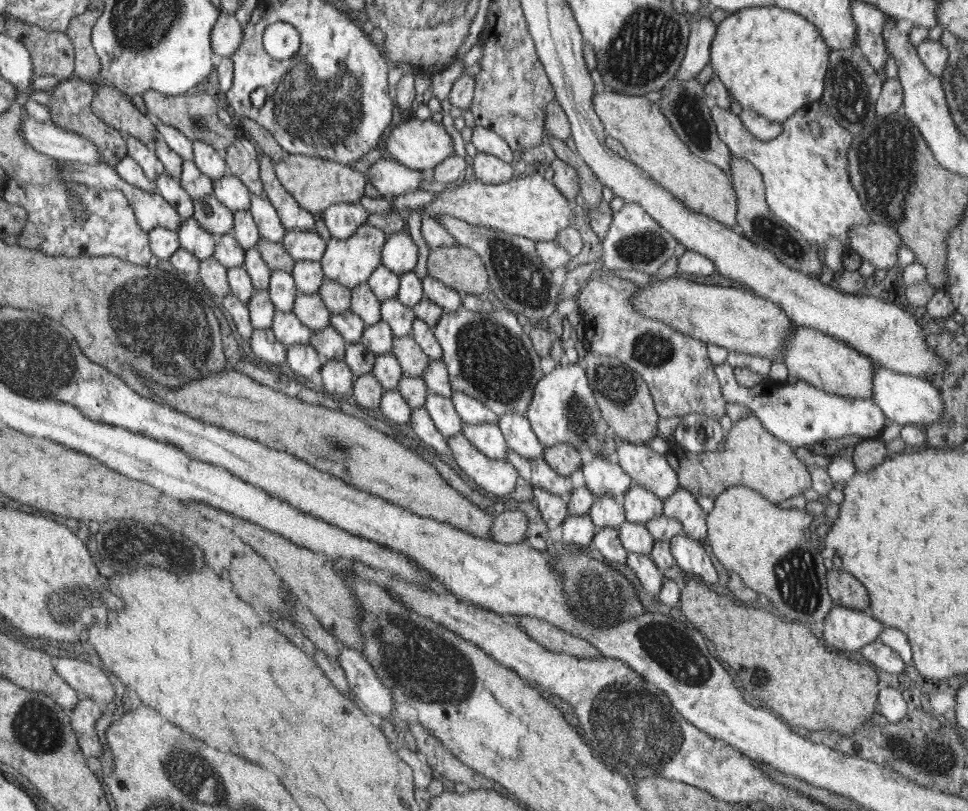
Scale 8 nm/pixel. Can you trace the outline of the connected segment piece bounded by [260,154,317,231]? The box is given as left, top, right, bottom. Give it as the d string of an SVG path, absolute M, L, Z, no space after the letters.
M268 155L260 156L260 176L267 189L268 201L274 206L284 228L314 231L317 216L298 204L275 175L275 162Z

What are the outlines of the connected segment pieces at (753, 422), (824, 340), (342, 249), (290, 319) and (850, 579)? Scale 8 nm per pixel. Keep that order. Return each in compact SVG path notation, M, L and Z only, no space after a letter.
M749 415L733 422L732 428L726 432L724 442L719 450L694 453L684 450L683 445L672 444L671 449L664 455L678 472L679 486L689 490L695 497L708 496L716 499L727 488L742 485L757 490L776 505L787 502L788 498L792 498L792 496L803 494L811 487L812 477L808 472L807 465L803 464L800 458L790 450L788 444L768 432L755 415Z
M795 325L784 341L783 348L780 348L780 353L778 362L783 362L789 374L796 376L800 381L809 382L824 392L838 396L873 398L873 376L876 362L873 363L869 357L858 353L843 341L832 338L818 329Z
M368 224L360 225L356 232L345 239L331 237L327 242L326 250L319 260L321 269L326 277L335 280L349 289L357 284L366 283L382 263L382 250L386 246L388 236L376 227Z
M275 310L271 329L276 340L286 348L294 346L293 344L309 344L310 335L312 334L312 330L304 326L293 311Z
M834 568L826 572L825 580L834 607L868 611L870 605L869 594L852 574Z

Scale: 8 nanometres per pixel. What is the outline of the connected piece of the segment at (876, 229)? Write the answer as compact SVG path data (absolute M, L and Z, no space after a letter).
M880 223L856 225L849 230L848 236L850 248L859 254L864 262L872 263L880 270L898 264L896 254L904 244L893 228Z

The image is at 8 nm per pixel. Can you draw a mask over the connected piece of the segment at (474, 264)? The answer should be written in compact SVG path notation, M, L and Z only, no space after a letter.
M462 245L430 248L428 275L441 280L447 287L480 295L490 288L487 267L479 253Z

